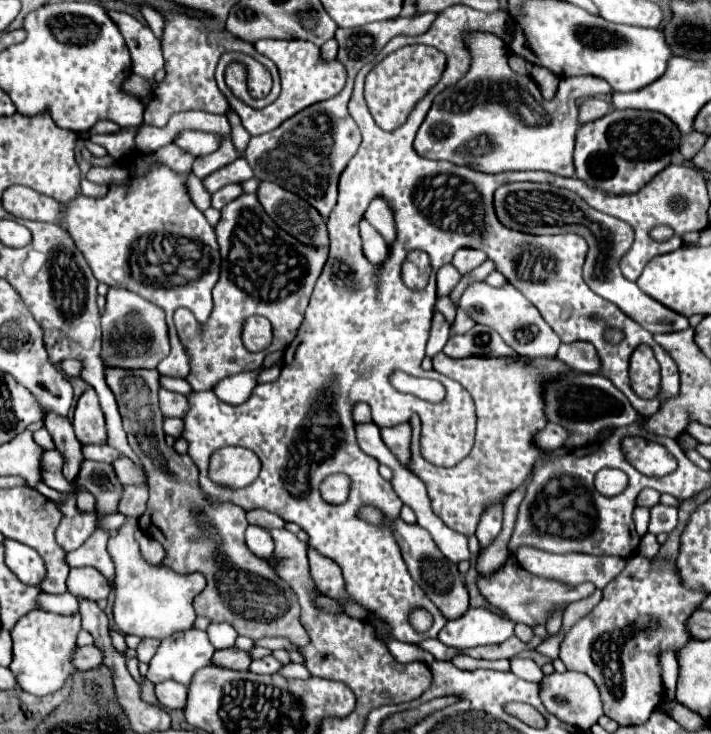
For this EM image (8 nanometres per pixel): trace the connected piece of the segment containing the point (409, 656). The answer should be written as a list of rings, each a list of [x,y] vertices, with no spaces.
[[[390,639],[387,642],[387,648],[403,664],[413,662],[413,660],[421,660],[425,664],[431,664],[435,660],[433,656],[429,656],[429,652],[415,648],[415,644],[407,644],[407,642],[399,642],[399,640]]]

